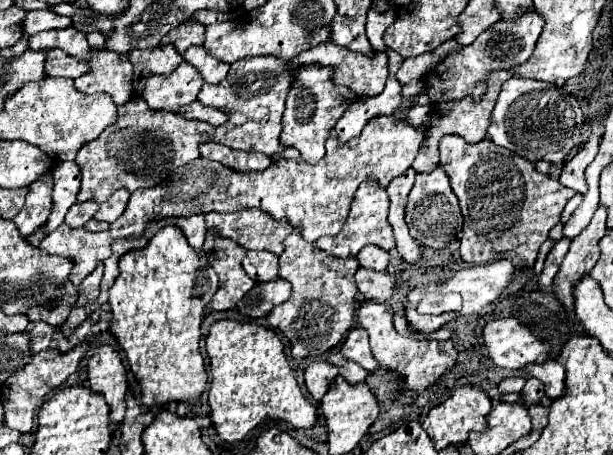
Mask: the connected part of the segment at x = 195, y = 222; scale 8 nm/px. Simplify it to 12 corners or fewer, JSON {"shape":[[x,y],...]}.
{"shape":[[203,214],[171,218],[185,234],[189,246],[205,242]]}

